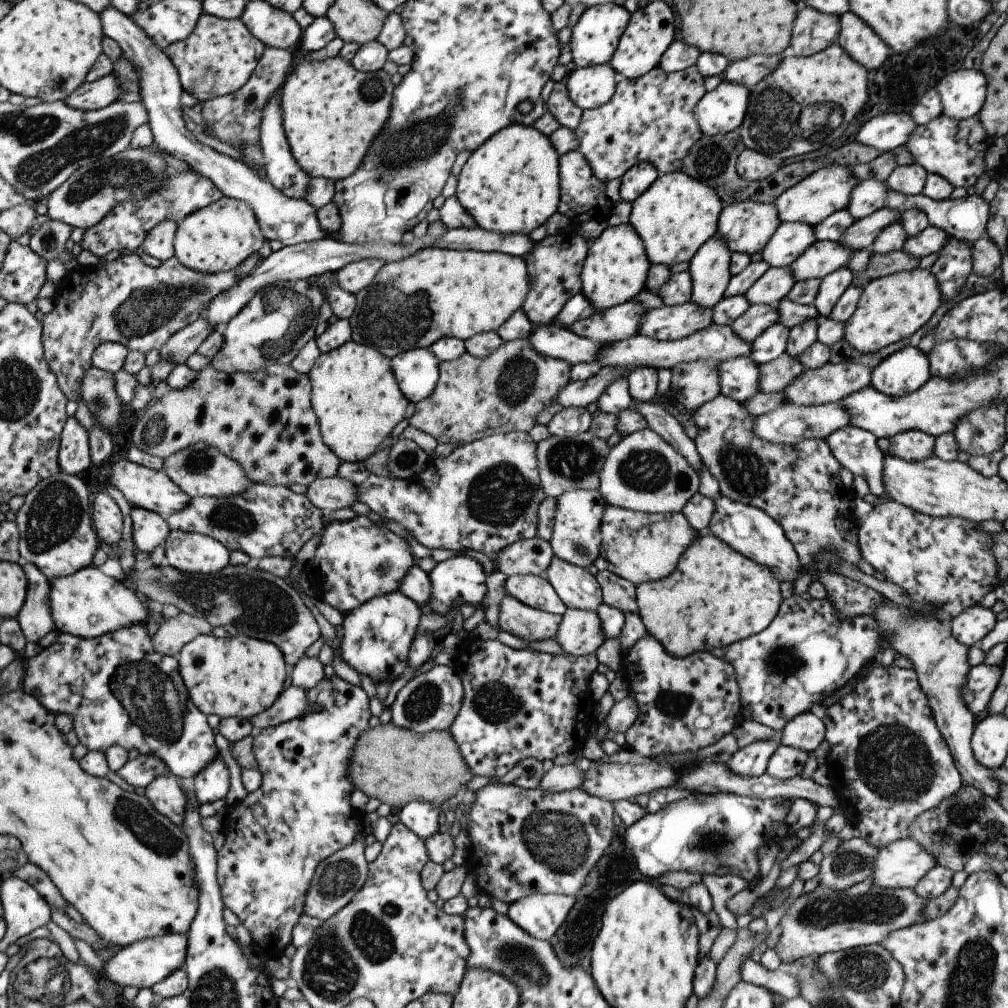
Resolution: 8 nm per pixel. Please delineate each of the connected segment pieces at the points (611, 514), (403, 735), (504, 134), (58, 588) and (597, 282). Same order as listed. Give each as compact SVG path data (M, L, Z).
M607 504L602 510L599 532L598 556L607 562L606 569L634 585L669 576L683 551L699 536L681 511L644 513Z
M393 723L380 725L364 732L356 740L354 751L350 757L350 779L354 788L364 792L368 798L376 798L391 808L401 807L411 801L423 801L439 806L451 796L458 797L467 790L467 782L471 780L470 768L465 764L449 731L431 731L416 733L396 727Z
M506 126L471 152L456 176L454 195L479 229L528 235L556 212L558 156L548 136L532 126Z
M90 567L79 569L73 575L48 580L49 610L55 630L79 638L92 639L131 625L146 624L149 610L139 596L119 584L113 577L105 576Z
M629 223L607 227L593 243L588 243L580 272L580 293L592 304L595 311L632 300L633 296L645 289L650 263L641 239Z

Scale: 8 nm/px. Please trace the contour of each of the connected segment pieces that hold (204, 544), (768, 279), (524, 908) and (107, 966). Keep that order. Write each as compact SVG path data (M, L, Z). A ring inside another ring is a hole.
M169 530L164 540L167 562L180 571L212 575L228 565L227 550L210 536Z
M790 266L769 267L743 296L750 305L778 303L791 290L796 281Z
M533 893L508 904L506 915L527 934L549 940L575 902L574 895Z
M168 934L136 940L115 950L112 957L102 961L101 973L118 989L124 986L135 986L138 989L152 987L175 969L183 966L187 948L186 936L187 934Z

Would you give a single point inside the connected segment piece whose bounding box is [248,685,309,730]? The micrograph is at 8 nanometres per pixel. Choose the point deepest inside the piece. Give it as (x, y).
(291, 702)

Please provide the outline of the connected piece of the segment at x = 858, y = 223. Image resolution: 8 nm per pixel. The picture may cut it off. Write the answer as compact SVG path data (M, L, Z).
M887 206L854 220L842 234L841 243L851 252L869 248L878 232L887 225L900 222L900 212Z

